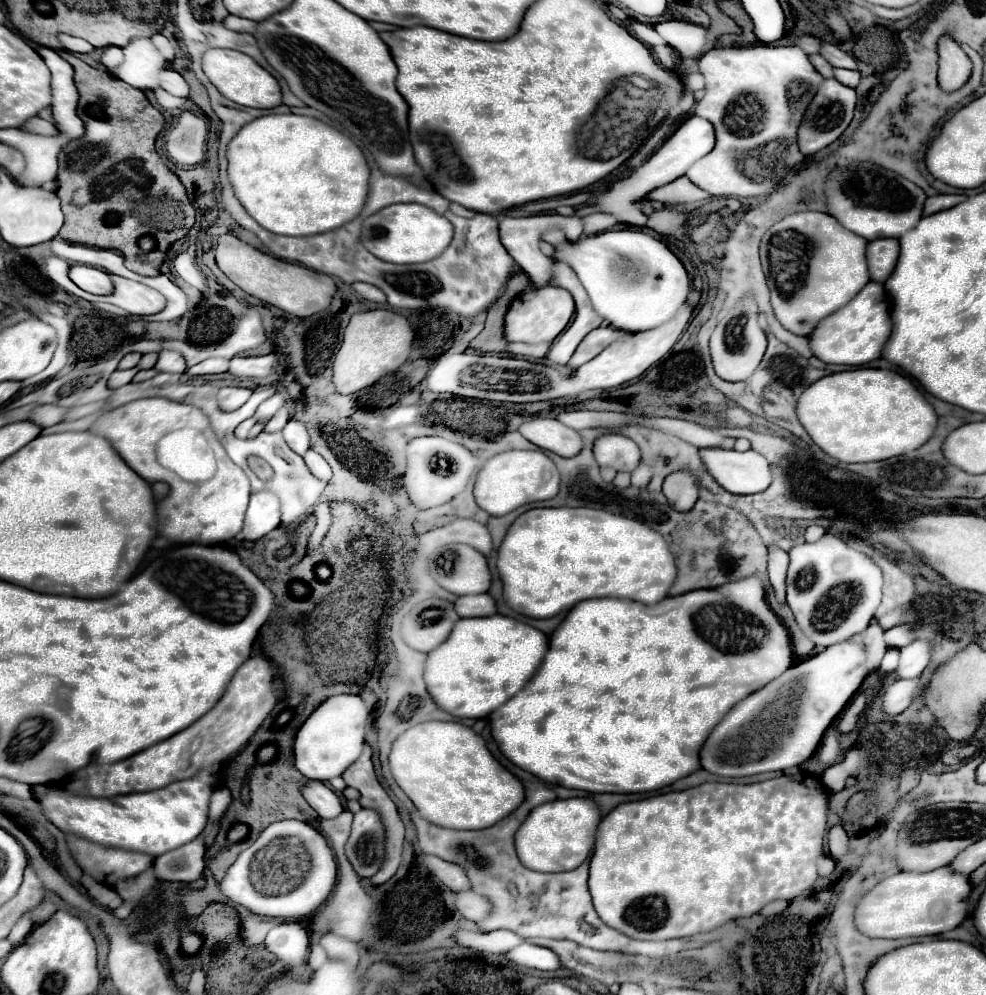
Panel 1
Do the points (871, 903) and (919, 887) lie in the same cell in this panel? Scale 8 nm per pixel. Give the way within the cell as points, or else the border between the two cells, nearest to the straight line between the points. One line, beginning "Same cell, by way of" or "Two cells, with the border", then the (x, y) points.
Same cell, by way of (894, 898)

